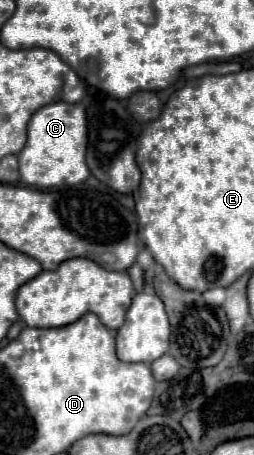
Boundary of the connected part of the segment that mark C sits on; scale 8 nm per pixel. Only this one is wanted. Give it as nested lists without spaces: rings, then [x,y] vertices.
[[[50,103],[38,109],[28,123],[28,141],[18,153],[20,183],[38,189],[52,189],[60,185],[78,185],[88,179],[86,165],[86,105],[84,103]]]

